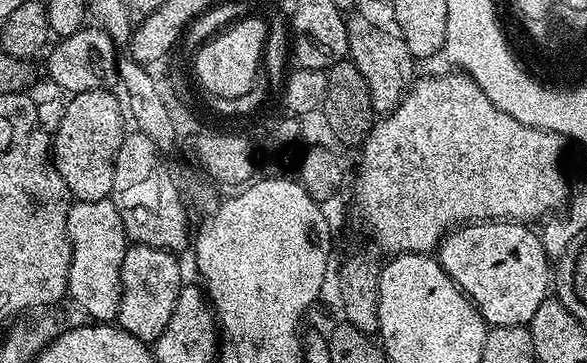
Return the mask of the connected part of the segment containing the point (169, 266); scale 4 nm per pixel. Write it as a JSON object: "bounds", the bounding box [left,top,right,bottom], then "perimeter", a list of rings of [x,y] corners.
{"bounds":[116,243,183,345],"perimeter":[[[130,243],[125,250],[121,267],[121,301],[117,311],[116,323],[127,334],[135,334],[143,343],[152,345],[167,330],[175,302],[179,298],[183,281],[181,281],[181,264],[174,253],[167,248],[156,248],[146,244]]]}

